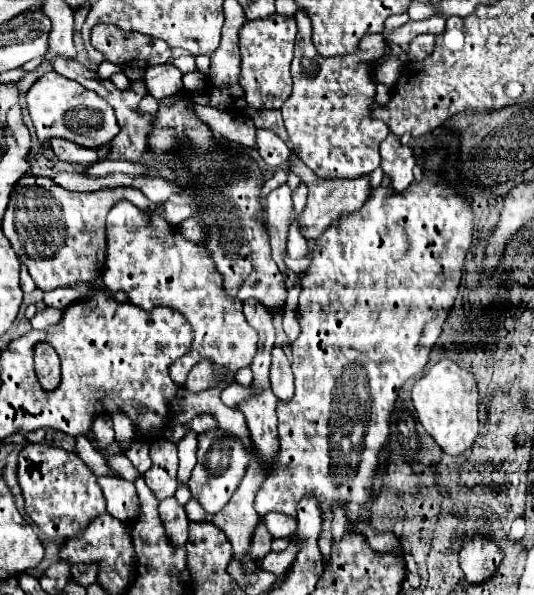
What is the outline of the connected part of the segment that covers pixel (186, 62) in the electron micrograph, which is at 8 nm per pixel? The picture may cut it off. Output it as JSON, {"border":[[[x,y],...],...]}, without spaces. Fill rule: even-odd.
{"border":[[[183,55],[183,57],[175,59],[173,65],[175,65],[177,69],[181,69],[183,73],[193,73],[193,71],[197,71],[197,67],[195,67],[195,57],[193,57],[193,55]]]}

